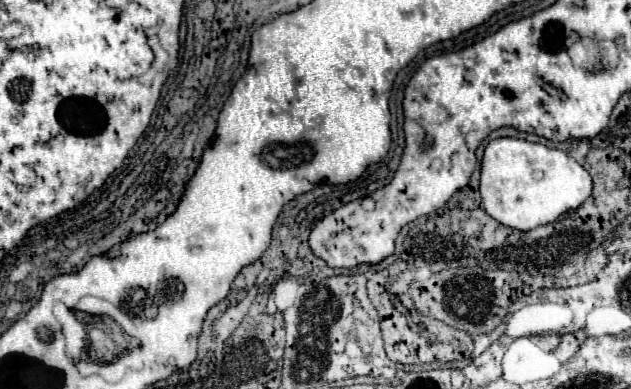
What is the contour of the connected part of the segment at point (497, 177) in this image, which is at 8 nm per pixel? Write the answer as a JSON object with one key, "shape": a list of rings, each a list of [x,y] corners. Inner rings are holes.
{"shape":[[[498,138],[484,150],[480,194],[482,208],[494,220],[526,232],[562,220],[568,212],[580,208],[592,194],[592,178],[574,158],[556,148],[518,138]]]}

